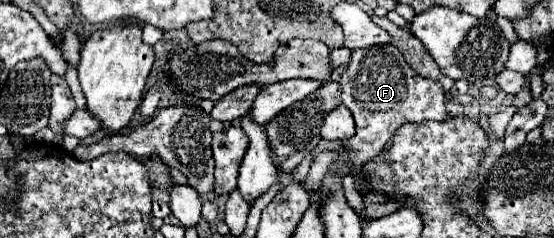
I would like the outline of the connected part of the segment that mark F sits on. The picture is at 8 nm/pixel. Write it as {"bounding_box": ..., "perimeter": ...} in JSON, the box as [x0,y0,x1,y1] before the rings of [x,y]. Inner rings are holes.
{"bounding_box":[340,45,450,179],"perimeter":[[[380,45],[370,49],[356,49],[352,53],[350,65],[344,69],[340,77],[342,85],[342,103],[350,109],[356,121],[356,135],[344,141],[344,147],[350,151],[352,173],[358,179],[360,167],[370,161],[376,153],[384,149],[394,131],[410,121],[446,121],[450,113],[446,113],[446,93],[436,81],[422,79],[404,59],[402,53],[394,45]]]}

